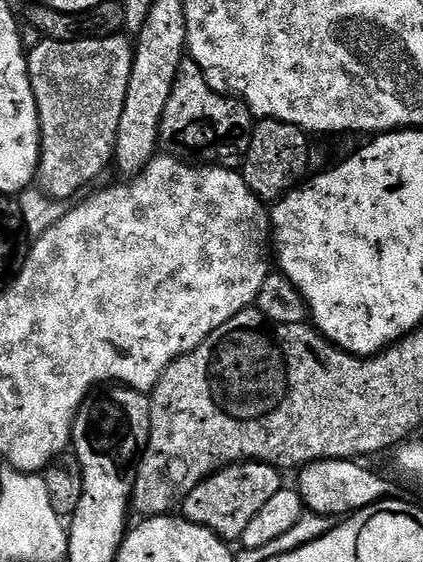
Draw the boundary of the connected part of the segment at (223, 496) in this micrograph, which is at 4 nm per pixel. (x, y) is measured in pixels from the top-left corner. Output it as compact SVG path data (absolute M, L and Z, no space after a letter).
M250 462L245 466L232 466L221 470L215 476L203 480L190 495L185 498L182 505L183 519L191 524L210 530L225 542L243 541L246 526L254 522L254 516L278 494L282 487L281 469L273 468L270 464Z

